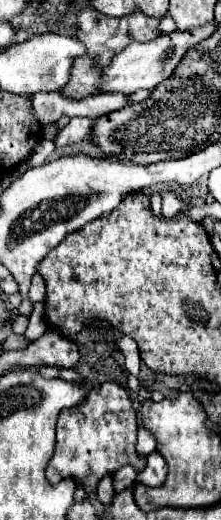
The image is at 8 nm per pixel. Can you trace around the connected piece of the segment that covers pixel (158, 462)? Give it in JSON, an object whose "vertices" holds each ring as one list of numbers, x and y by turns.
{"vertices":[[154,451,154,453,148,455,146,469,136,475,135,484,142,483,142,485,148,485,148,487,160,487,166,481,166,475,168,475,166,461,158,451]]}

